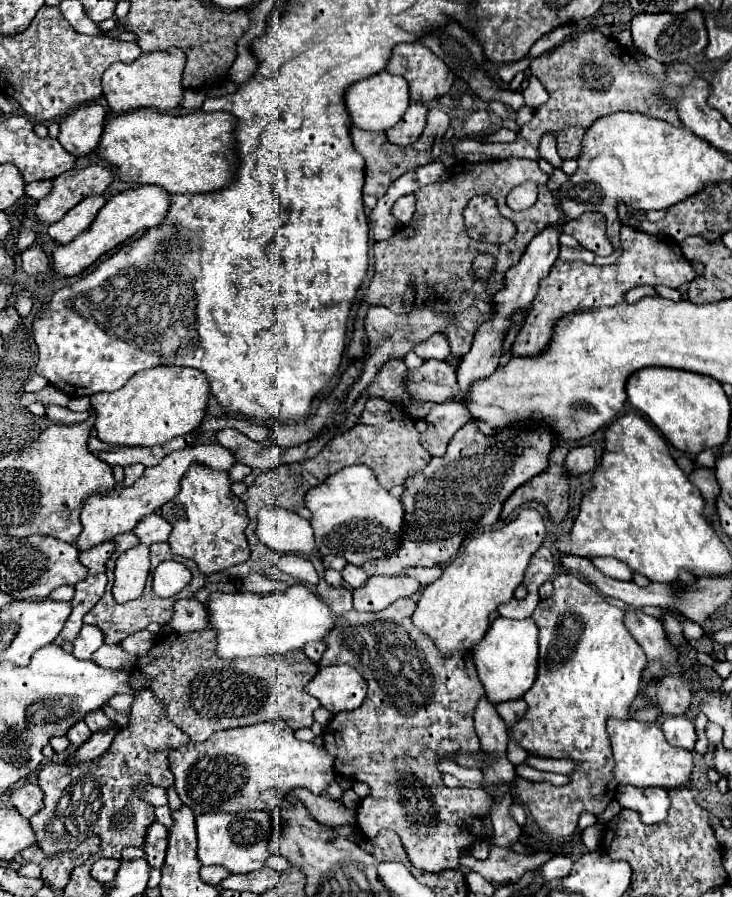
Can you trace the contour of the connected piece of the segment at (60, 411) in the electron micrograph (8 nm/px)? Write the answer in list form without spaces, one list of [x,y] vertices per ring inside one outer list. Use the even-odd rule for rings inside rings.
[[[48,405],[46,407],[46,417],[54,423],[72,423],[74,425],[74,423],[86,421],[90,415],[92,415],[92,409],[88,409],[84,413],[74,413],[74,411],[70,411],[66,407],[58,407],[58,405]]]

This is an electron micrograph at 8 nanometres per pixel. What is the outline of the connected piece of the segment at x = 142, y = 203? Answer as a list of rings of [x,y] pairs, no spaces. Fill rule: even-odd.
[[[142,185],[142,187],[128,189],[114,195],[100,209],[100,213],[96,215],[96,221],[88,227],[88,231],[80,233],[80,237],[76,237],[72,243],[60,245],[52,251],[54,277],[60,277],[60,279],[76,277],[84,273],[92,263],[96,263],[102,255],[106,255],[120,243],[124,243],[126,239],[130,239],[134,233],[142,233],[150,227],[156,227],[168,213],[168,201],[170,201],[170,195],[156,185]]]

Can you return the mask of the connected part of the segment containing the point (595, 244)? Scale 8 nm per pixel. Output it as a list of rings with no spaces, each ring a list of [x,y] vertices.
[[[584,213],[580,219],[566,221],[562,233],[572,235],[582,247],[596,255],[610,255],[614,251],[606,235],[606,217],[602,213]]]

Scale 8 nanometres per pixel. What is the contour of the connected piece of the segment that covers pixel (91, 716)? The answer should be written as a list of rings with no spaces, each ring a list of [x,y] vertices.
[[[92,711],[92,713],[88,713],[88,717],[84,717],[84,723],[90,727],[90,731],[100,731],[100,729],[116,727],[116,723],[112,723],[102,711]]]

